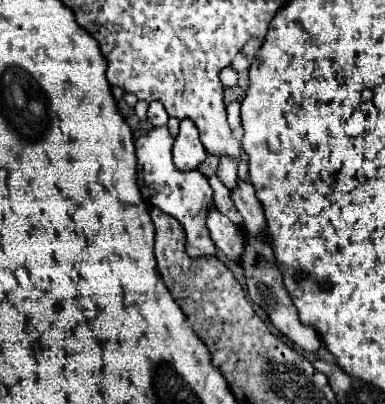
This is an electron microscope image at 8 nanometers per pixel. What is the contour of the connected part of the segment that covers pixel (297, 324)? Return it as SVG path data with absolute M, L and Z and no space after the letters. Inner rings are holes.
M250 237L250 239L246 239L244 247L246 249L244 249L244 257L242 257L240 265L242 265L244 275L246 275L250 299L268 313L272 325L284 337L288 337L296 347L300 347L300 349L304 349L308 353L316 353L322 347L322 339L318 337L318 331L314 327L304 325L298 319L298 311L296 311L296 307L294 307L294 303L292 303L284 283L282 283L282 273L276 267L276 257L274 257L274 251L272 251L270 243L266 243L266 237Z

